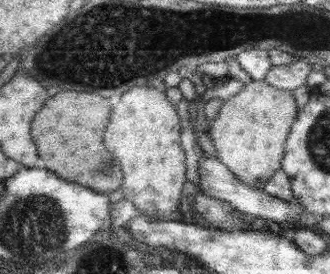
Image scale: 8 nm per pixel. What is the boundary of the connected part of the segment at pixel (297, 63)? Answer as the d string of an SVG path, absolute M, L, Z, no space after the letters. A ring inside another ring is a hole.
M293 59L288 64L271 66L265 72L263 81L272 88L291 91L292 89L305 84L306 76L310 72L310 64L301 59Z

